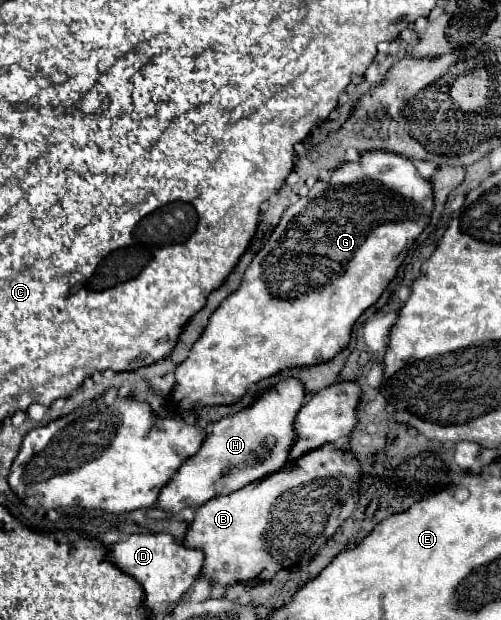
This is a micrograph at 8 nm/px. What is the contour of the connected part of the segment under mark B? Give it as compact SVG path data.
M324 445L292 461L274 475L254 481L230 495L214 497L198 507L194 513L194 521L188 525L188 531L184 535L184 547L194 547L204 553L200 577L208 579L212 585L228 587L230 583L248 583L252 579L258 579L268 569L268 565L270 579L274 579L278 571L290 571L298 567L302 563L302 557L304 561L310 561L316 551L334 535L342 521L352 515L352 509L356 505L356 475L358 463L350 451Z

